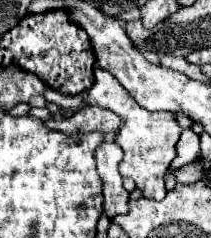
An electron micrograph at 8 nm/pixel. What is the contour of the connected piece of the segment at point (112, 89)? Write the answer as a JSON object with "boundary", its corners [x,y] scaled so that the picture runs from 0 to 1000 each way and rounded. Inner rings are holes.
{"boundary":[[[445,290],[445,357],[427,382],[408,382],[417,433],[464,441],[483,458],[540,466],[578,500],[578,534],[550,559],[550,601],[578,618],[588,660],[559,693],[578,744],[626,744],[645,761],[645,786],[673,803],[682,828],[768,836],[777,828],[777,718],[796,718],[825,651],[834,651],[834,601],[853,584],[853,525],[834,508],[825,475],[720,475],[682,450],[645,441],[626,424],[626,399],[493,290]]]}

